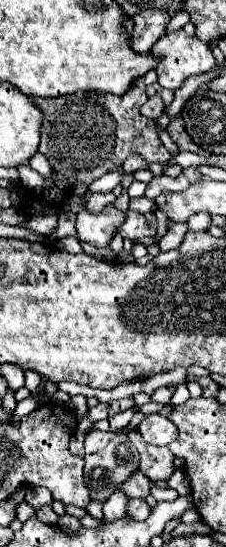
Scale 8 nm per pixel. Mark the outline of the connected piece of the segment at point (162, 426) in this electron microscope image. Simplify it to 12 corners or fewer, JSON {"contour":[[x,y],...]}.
{"contour":[[159,413],[147,415],[137,429],[151,445],[177,439],[175,423]]}

